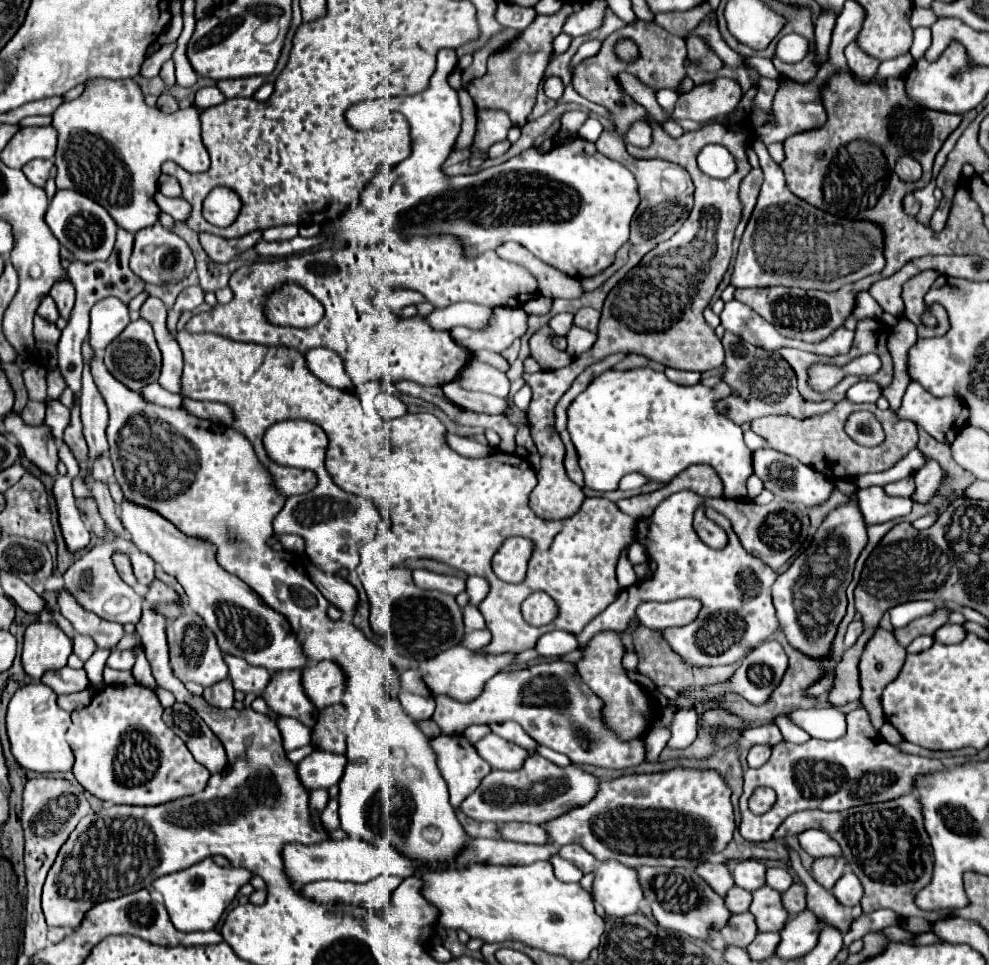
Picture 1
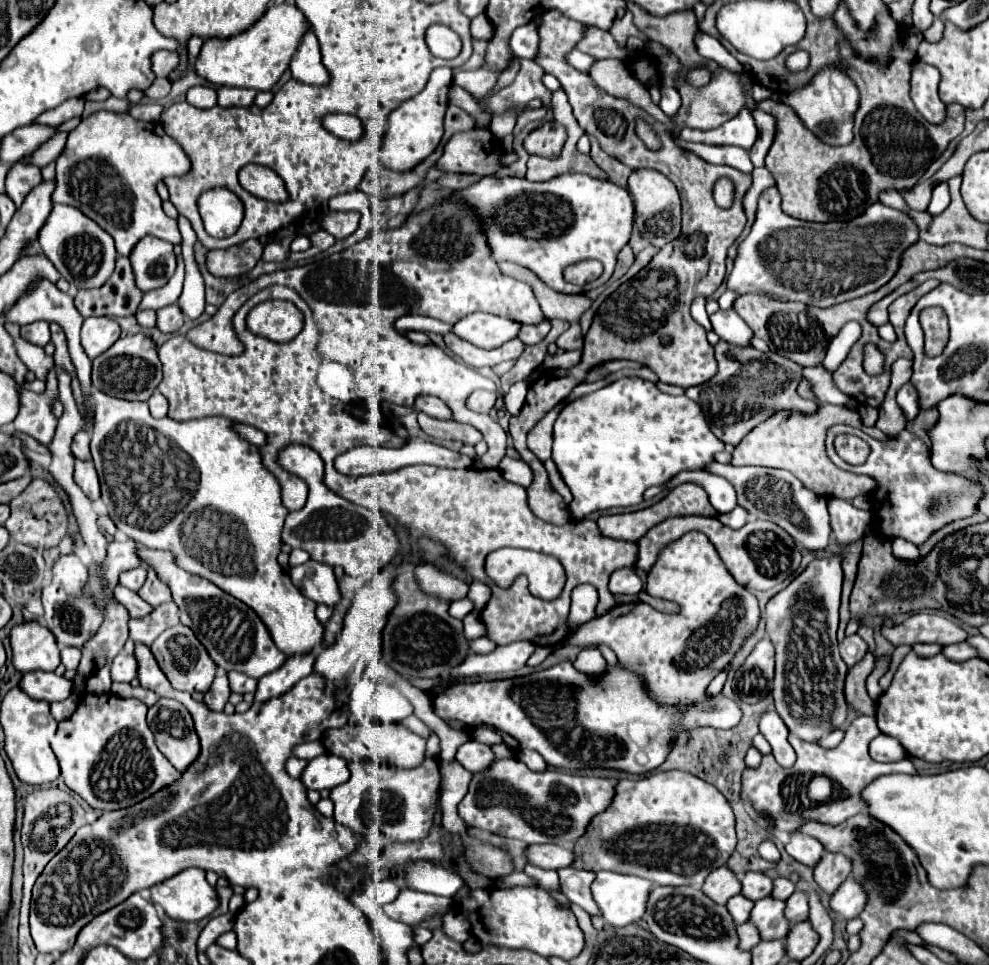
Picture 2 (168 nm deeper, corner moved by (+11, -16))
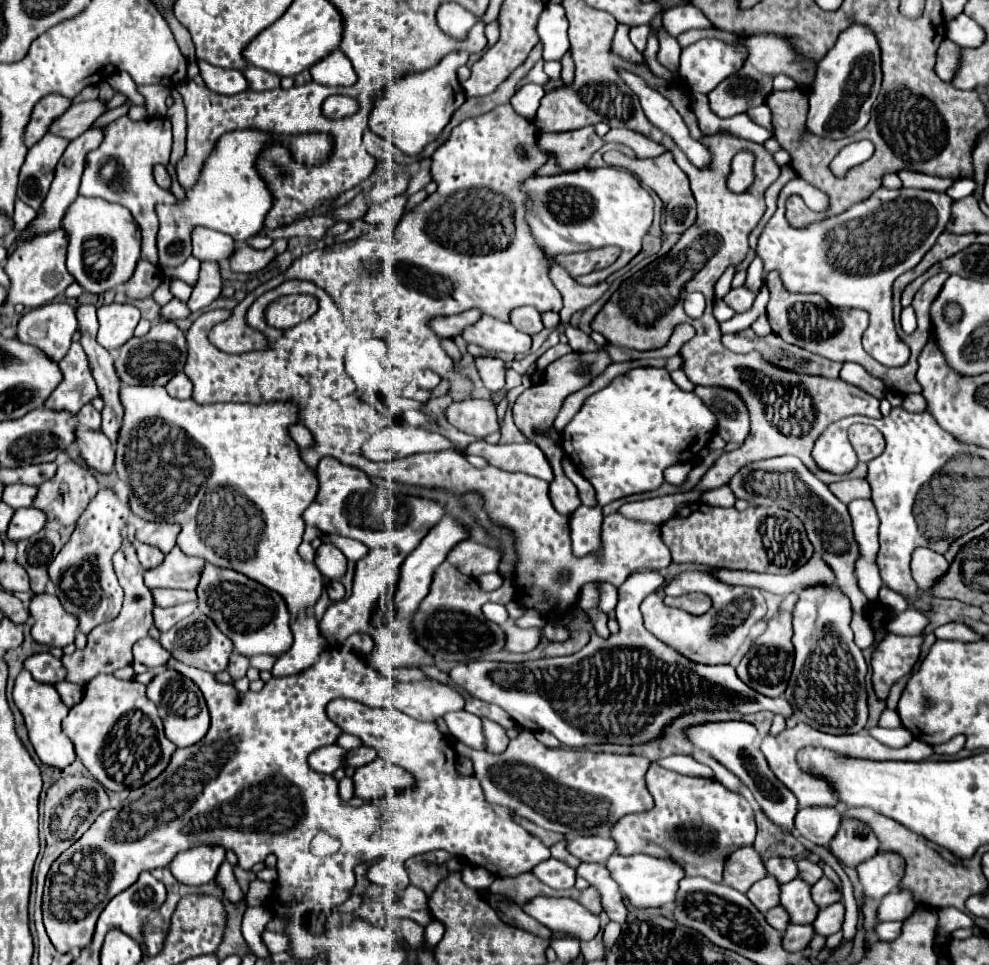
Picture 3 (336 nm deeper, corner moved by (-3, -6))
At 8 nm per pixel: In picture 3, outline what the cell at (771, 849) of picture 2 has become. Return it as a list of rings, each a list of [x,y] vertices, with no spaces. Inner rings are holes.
[[[721,722],[721,724],[705,724],[689,730],[689,738],[695,744],[695,748],[711,752],[713,758],[717,758],[723,766],[727,766],[741,782],[751,790],[753,798],[759,802],[765,816],[779,826],[783,832],[793,832],[793,818],[797,814],[797,798],[771,774],[767,768],[767,762],[759,750],[759,738],[757,730],[751,724],[743,722]]]

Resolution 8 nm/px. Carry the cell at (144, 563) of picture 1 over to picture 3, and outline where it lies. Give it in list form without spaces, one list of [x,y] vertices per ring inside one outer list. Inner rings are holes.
[[[137,544],[137,556],[139,556],[139,562],[145,570],[157,568],[165,558],[161,550],[155,550],[153,546],[143,546],[143,544]]]

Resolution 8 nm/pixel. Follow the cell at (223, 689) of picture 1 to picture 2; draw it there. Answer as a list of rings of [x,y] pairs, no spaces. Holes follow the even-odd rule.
[[[219,670],[211,688],[207,690],[205,694],[205,704],[211,708],[211,710],[217,710],[221,712],[223,706],[227,704],[229,700],[229,694],[231,694],[231,688],[229,688],[229,678],[227,678],[227,672],[225,670]]]

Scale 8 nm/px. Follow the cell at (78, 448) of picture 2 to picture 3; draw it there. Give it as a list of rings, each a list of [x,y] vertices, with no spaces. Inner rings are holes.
[[[85,404],[85,406],[79,410],[77,420],[79,420],[79,424],[83,424],[85,428],[91,428],[91,430],[99,430],[99,428],[101,428],[101,414],[99,414],[91,404]]]

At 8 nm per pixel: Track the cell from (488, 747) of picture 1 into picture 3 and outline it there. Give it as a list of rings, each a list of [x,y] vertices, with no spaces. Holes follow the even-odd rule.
[[[465,710],[447,712],[443,718],[447,722],[447,728],[449,728],[451,736],[455,736],[459,742],[467,744],[469,748],[485,750],[487,742],[485,742],[481,718],[477,718],[475,714],[469,714]]]

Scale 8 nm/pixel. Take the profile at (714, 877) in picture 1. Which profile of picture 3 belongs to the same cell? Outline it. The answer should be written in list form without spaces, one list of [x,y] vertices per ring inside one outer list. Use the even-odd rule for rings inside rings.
[[[739,848],[725,862],[723,882],[743,894],[763,876],[767,876],[767,870],[755,848]]]

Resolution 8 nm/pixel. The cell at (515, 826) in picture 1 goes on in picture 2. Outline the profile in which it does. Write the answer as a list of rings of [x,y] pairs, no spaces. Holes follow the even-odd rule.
[[[533,844],[527,850],[529,862],[541,868],[567,868],[575,862],[575,852],[571,848],[563,848],[557,844]]]

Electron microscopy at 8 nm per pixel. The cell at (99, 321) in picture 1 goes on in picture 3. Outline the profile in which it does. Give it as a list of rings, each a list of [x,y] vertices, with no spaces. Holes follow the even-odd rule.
[[[111,302],[97,310],[97,318],[99,318],[97,342],[111,352],[123,346],[133,336],[133,330],[139,322],[139,310],[133,304]]]

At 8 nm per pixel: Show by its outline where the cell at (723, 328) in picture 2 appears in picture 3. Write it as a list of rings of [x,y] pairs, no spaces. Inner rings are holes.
[[[741,286],[741,288],[733,288],[733,290],[723,298],[723,302],[725,302],[729,308],[733,308],[735,314],[743,314],[743,312],[751,310],[753,300],[755,300],[755,296],[753,296],[747,288],[743,288],[743,286]]]

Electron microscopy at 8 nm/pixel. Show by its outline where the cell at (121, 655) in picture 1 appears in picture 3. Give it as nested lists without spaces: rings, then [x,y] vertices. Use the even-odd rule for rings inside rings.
[[[149,636],[141,638],[133,646],[133,660],[147,666],[147,668],[161,668],[161,666],[165,666],[167,658],[169,658],[167,650],[163,650],[163,646]]]

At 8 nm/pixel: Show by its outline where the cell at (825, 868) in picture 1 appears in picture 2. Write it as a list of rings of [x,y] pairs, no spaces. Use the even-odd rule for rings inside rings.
[[[825,850],[825,856],[815,866],[815,882],[827,894],[833,894],[847,880],[847,876],[851,874],[851,868],[853,868],[853,864],[849,864],[847,856]]]

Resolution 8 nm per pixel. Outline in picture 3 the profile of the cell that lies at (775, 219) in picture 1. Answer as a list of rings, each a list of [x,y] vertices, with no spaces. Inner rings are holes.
[[[795,176],[779,192],[777,212],[767,222],[767,226],[763,228],[763,232],[759,236],[757,250],[755,250],[759,254],[759,258],[763,260],[765,272],[777,270],[789,292],[799,292],[799,294],[815,292],[815,294],[821,294],[833,306],[849,306],[849,308],[867,310],[869,316],[871,316],[871,322],[869,322],[869,328],[863,334],[865,352],[887,368],[897,368],[897,366],[907,364],[909,348],[897,336],[895,324],[893,324],[891,286],[893,286],[897,276],[915,268],[921,262],[921,258],[933,248],[937,236],[945,230],[945,224],[949,222],[953,200],[943,192],[927,192],[927,190],[915,190],[915,188],[887,190],[887,188],[881,186],[867,200],[851,206],[843,214],[827,216],[819,222],[807,224],[805,228],[793,228],[785,220],[785,198],[789,198],[791,194],[807,192],[807,190],[803,190],[805,186],[807,186],[807,182],[803,182],[799,176]]]

